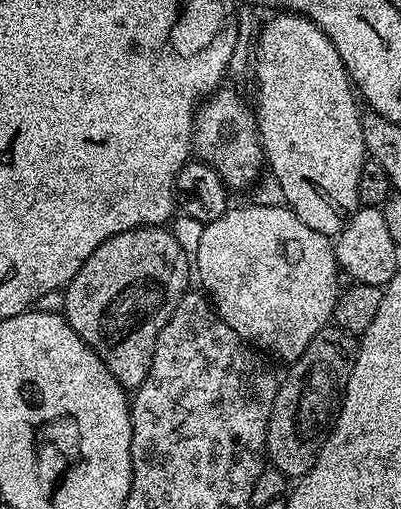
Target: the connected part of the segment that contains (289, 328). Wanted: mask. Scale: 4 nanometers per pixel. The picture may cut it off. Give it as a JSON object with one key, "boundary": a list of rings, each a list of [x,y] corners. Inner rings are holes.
{"boundary":[[[277,204],[242,205],[239,209],[230,207],[227,208],[224,215],[220,215],[220,219],[205,222],[200,235],[200,247],[196,247],[196,251],[192,255],[192,269],[196,274],[197,284],[199,281],[203,285],[201,288],[204,290],[210,304],[218,312],[220,319],[224,319],[224,323],[228,323],[228,327],[232,327],[232,331],[236,331],[236,335],[240,335],[243,341],[249,343],[255,350],[261,351],[263,354],[271,353],[272,356],[286,361],[285,363],[293,363],[298,360],[300,355],[304,355],[308,343],[312,343],[312,339],[316,339],[318,332],[331,324],[340,292],[340,284],[338,285],[340,270],[338,261],[334,257],[334,246],[331,238],[320,231],[312,231],[312,227],[308,227],[308,223],[300,220],[285,204]]]}

